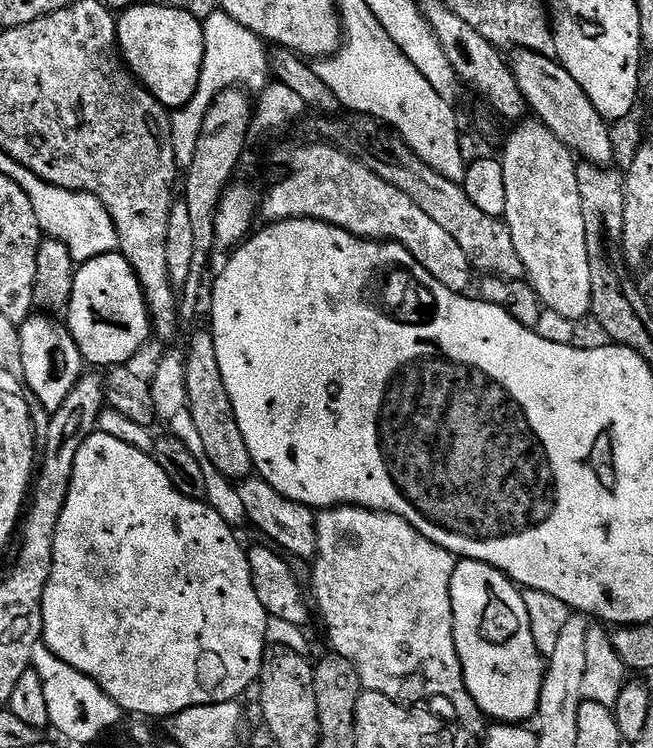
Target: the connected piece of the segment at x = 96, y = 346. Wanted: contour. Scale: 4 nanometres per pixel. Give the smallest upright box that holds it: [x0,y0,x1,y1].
[67,251,154,370]

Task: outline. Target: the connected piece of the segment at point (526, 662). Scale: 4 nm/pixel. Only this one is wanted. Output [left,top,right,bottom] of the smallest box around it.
[450,559,545,724]

